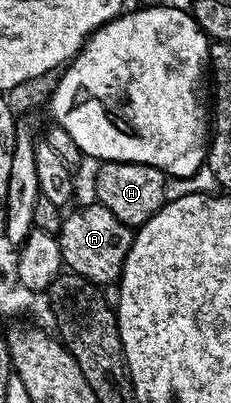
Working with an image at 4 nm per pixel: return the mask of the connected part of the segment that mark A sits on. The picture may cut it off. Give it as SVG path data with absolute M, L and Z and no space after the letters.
M89 201L89 206L64 214L64 223L60 226L59 239L62 248L62 260L71 273L82 276L87 282L104 287L111 282L119 283L120 274L126 264L126 256L132 247L133 227L122 224L110 208L101 202Z

